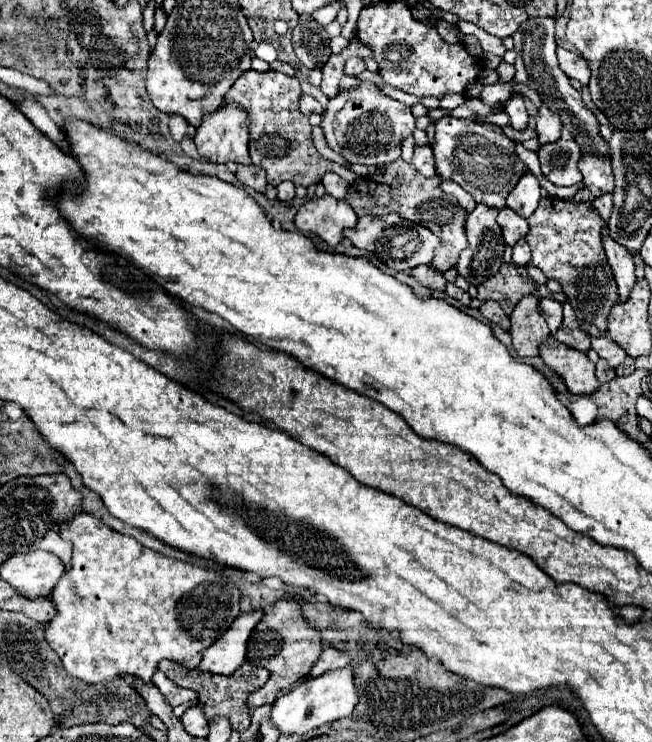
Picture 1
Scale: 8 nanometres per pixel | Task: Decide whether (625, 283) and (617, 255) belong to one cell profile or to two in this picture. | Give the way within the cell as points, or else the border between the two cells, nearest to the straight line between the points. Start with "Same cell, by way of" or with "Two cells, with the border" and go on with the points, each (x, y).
Same cell, by way of (625, 269)

